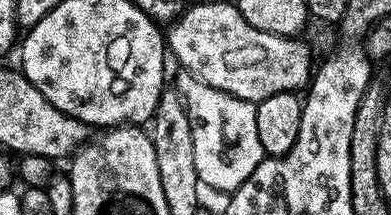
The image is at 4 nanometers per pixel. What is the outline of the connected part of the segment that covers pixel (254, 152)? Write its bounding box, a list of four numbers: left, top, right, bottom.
[174,72,265,192]

